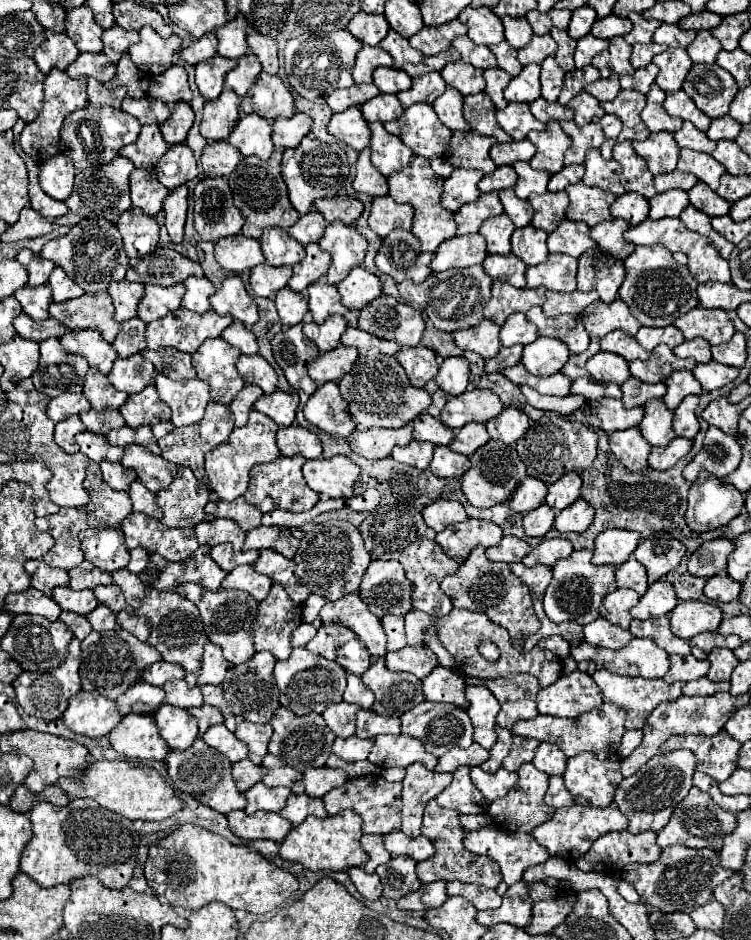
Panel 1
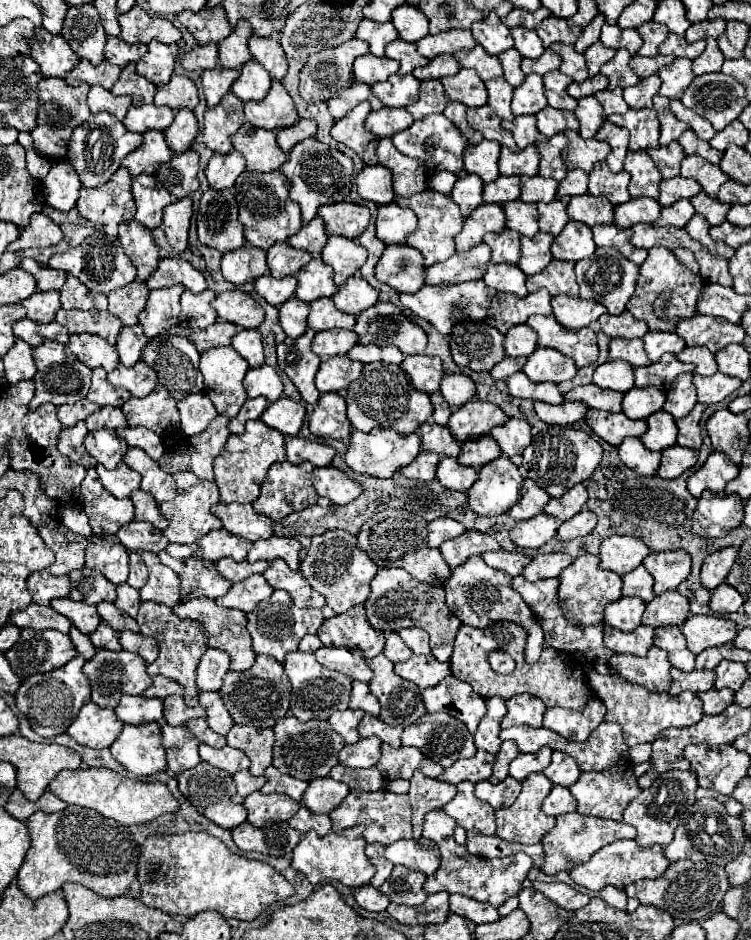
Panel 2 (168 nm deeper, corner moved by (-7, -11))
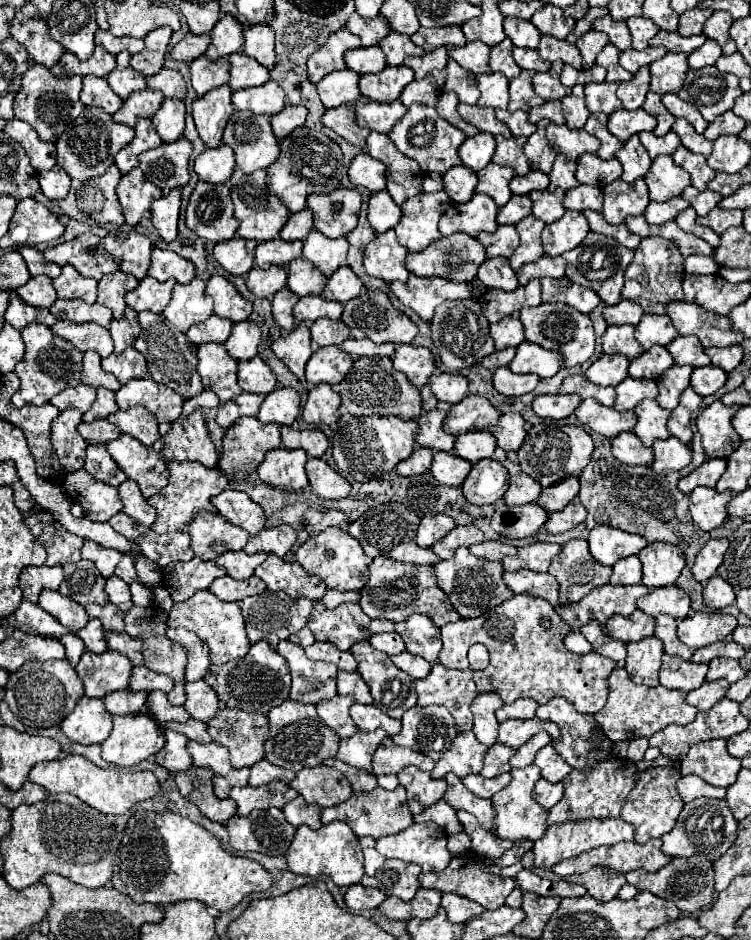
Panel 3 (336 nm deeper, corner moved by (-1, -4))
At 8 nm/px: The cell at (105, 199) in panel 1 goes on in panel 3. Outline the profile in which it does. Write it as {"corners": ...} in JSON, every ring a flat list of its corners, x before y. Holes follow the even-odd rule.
{"corners":[[112,164,102,176,82,182,76,190,78,208,94,222,100,222,100,224,110,222,118,226,124,224,124,214,116,198,116,186,120,178,122,178,120,170]]}

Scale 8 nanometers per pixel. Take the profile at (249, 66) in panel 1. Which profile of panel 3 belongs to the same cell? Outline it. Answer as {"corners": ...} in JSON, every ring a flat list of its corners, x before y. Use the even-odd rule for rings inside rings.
{"corners":[[238,52,238,54,230,54,228,62,230,62,230,82,228,82,228,86,232,90,260,86,260,84,266,84,270,80,268,68,258,64,254,58,248,58,248,56]]}

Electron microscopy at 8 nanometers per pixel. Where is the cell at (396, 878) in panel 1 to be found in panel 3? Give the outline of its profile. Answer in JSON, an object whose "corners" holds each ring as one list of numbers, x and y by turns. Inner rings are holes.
{"corners":[[386,860,380,866,380,870,376,870,374,876,364,876,362,884,370,888,378,888,388,896,410,900,420,888,418,884,420,872,422,870,418,864,408,864,402,860]]}

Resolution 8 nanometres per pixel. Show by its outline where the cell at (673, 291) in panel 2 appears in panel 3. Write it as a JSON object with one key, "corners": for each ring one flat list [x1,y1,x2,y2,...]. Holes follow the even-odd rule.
{"corners":[[642,238,636,248,634,260,626,268,626,282,622,288,622,298,634,300,644,308,646,314,664,314,664,306,674,300,682,300,682,274,684,258,672,242,666,238]]}

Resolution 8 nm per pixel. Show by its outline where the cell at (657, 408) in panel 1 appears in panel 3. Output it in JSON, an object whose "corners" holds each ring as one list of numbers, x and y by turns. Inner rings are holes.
{"corners":[[644,400,634,408,638,416,638,424,634,426,636,436,646,444,652,446,654,440,664,440,670,436,666,422,670,412,664,410,656,400]]}

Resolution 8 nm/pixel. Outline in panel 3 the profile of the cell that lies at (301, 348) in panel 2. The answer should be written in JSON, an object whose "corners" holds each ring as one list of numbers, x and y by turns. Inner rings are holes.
{"corners":[[300,322,288,336,284,338,276,338,270,344,272,352,288,366,288,370,300,380,304,382,304,366,308,362,308,358,312,356,312,348,310,348,310,330,304,322]]}

